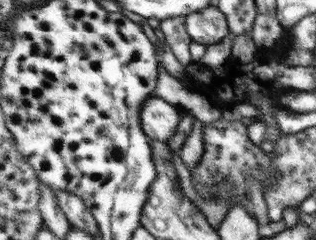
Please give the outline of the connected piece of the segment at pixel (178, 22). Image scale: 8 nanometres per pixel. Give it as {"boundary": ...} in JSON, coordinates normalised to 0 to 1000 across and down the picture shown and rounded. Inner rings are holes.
{"boundary":[[[544,71],[509,88],[497,129],[522,188],[532,188],[576,275],[608,263],[598,188],[608,167],[585,113],[585,71]]]}

